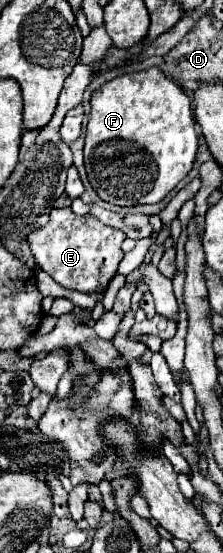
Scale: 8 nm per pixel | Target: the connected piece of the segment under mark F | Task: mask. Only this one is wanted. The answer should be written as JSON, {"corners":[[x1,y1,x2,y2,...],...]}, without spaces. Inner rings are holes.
{"corners":[[159,68,123,74,93,92,85,136,85,168,101,200,117,206,161,202,193,168,197,132,191,100]]}

